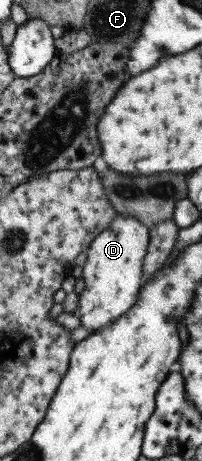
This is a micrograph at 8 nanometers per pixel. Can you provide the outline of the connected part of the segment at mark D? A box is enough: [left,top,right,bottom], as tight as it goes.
[74,213,148,334]

